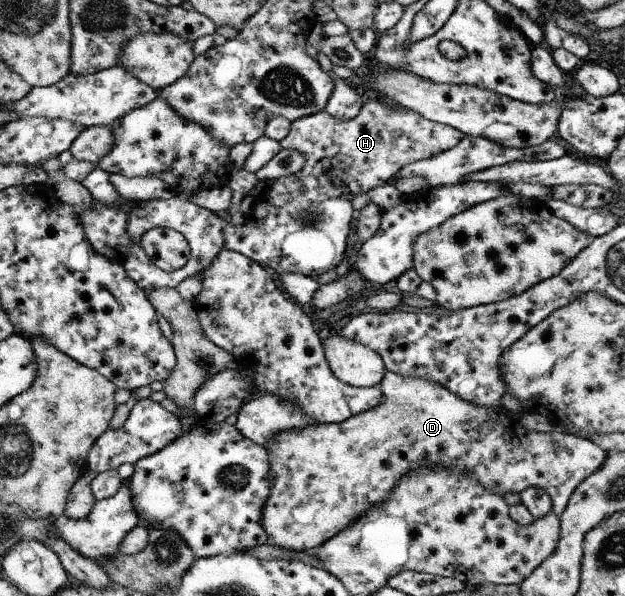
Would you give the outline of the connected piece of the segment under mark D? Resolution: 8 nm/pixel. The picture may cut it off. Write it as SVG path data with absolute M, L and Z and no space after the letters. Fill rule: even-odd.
M387 371L379 388L385 399L373 409L340 424L310 423L301 429L280 431L266 441L264 448L272 485L260 524L269 545L297 553L323 545L371 505L386 499L401 476L423 465L443 465L471 473L481 485L501 497L506 493L521 493L528 487L543 488L552 499L552 510L560 516L577 486L601 468L609 456L591 439L569 435L563 430L549 433L528 430L502 406L478 408L449 393L441 384L423 378L403 377Z

